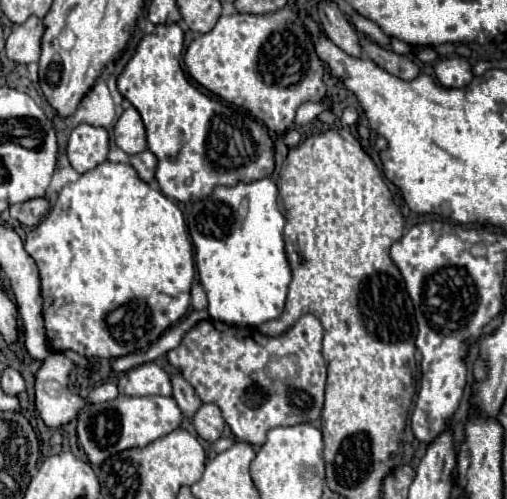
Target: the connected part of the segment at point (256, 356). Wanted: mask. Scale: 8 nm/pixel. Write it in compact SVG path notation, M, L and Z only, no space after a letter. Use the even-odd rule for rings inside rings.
M305 314L281 336L265 336L253 328L231 328L217 320L201 320L189 332L183 334L183 340L177 348L167 352L167 362L195 388L197 396L203 402L219 406L225 422L239 442L251 446L261 446L265 436L275 426L295 426L303 422L315 422L323 408L323 388L325 388L325 360L321 356L321 338L323 326L313 314ZM273 354L295 354L299 358L299 372L291 380L273 380L267 376L267 362Z

